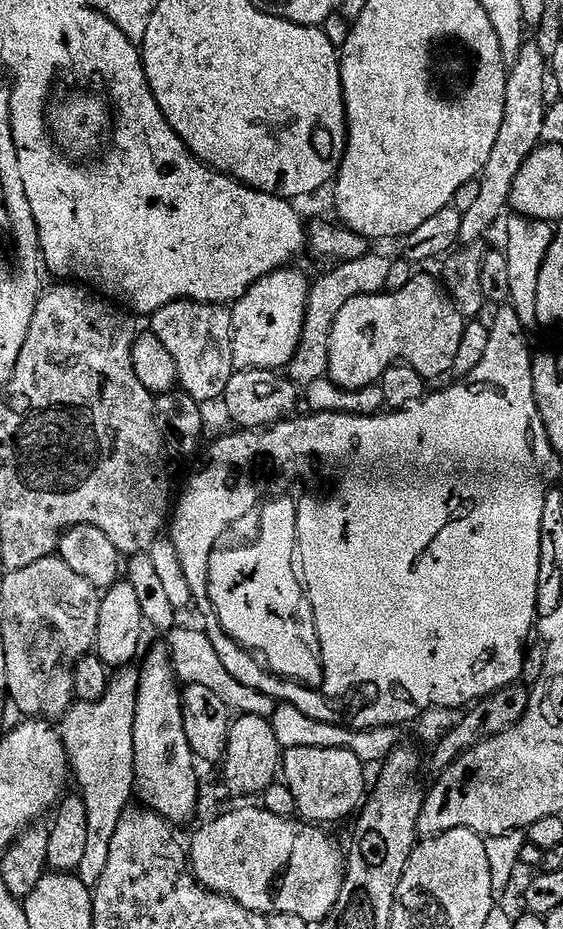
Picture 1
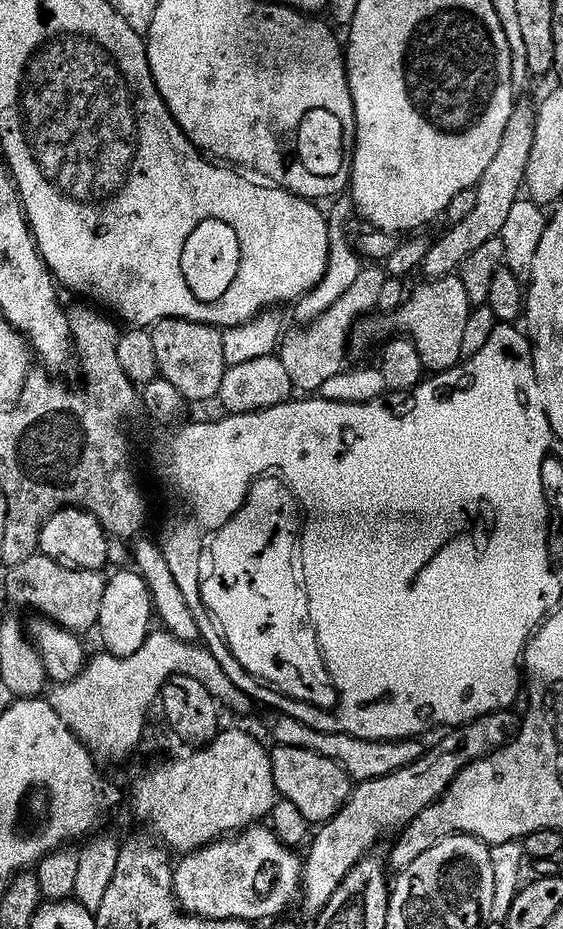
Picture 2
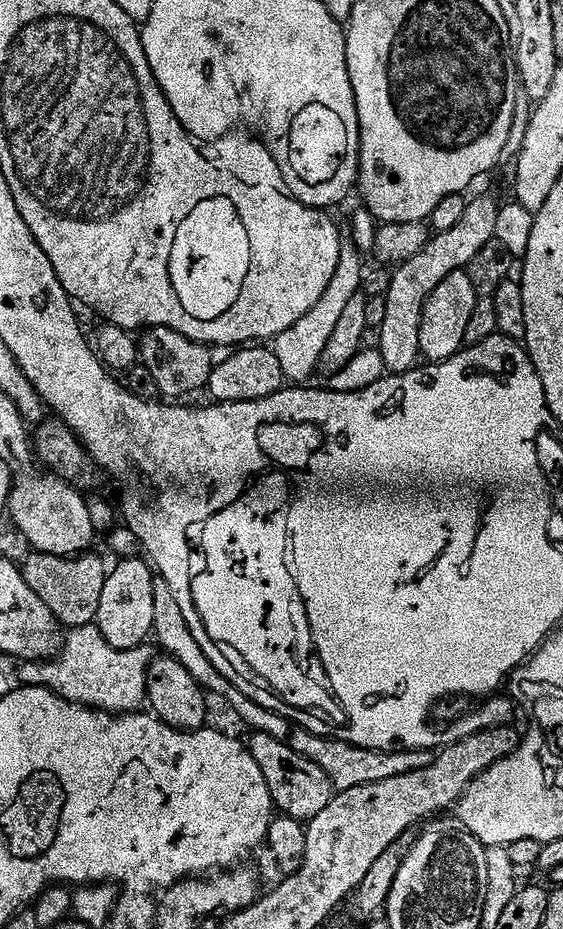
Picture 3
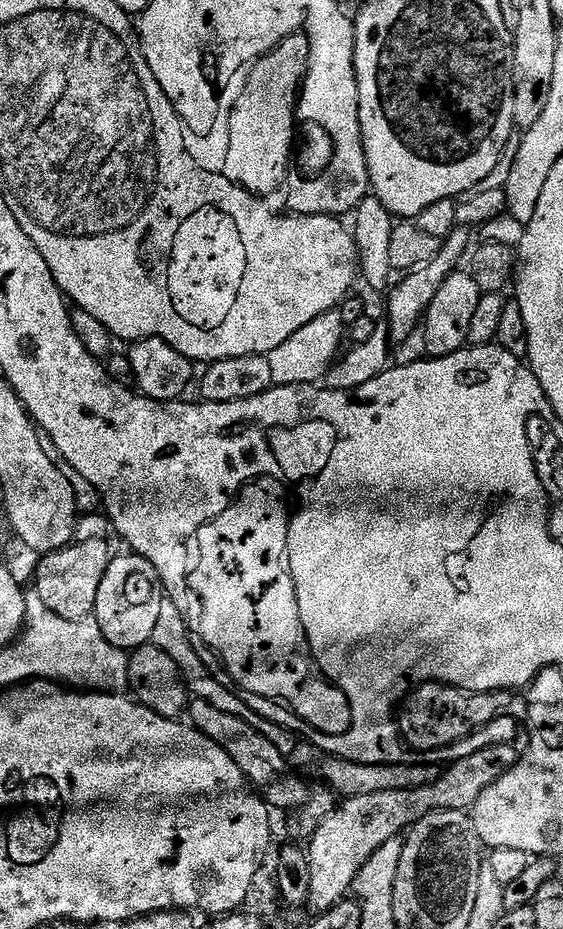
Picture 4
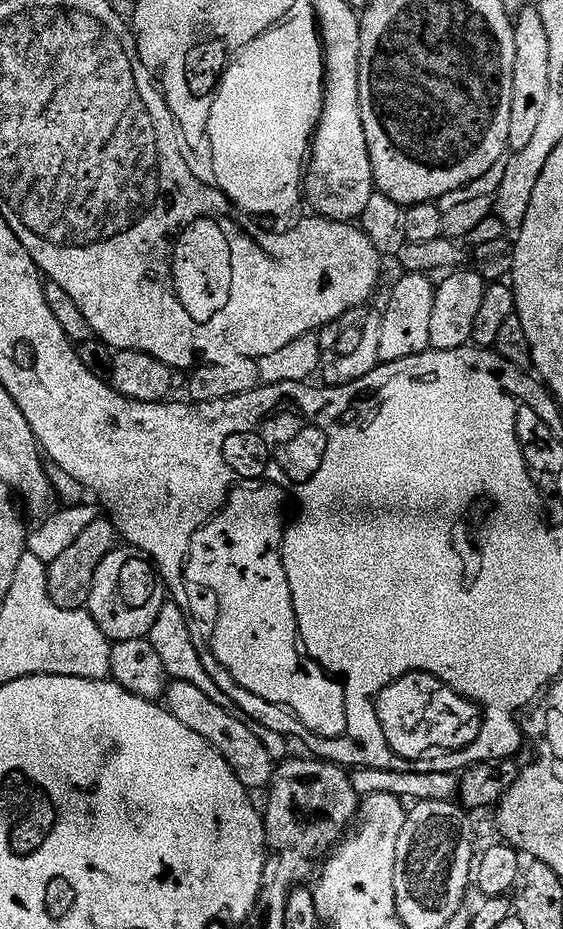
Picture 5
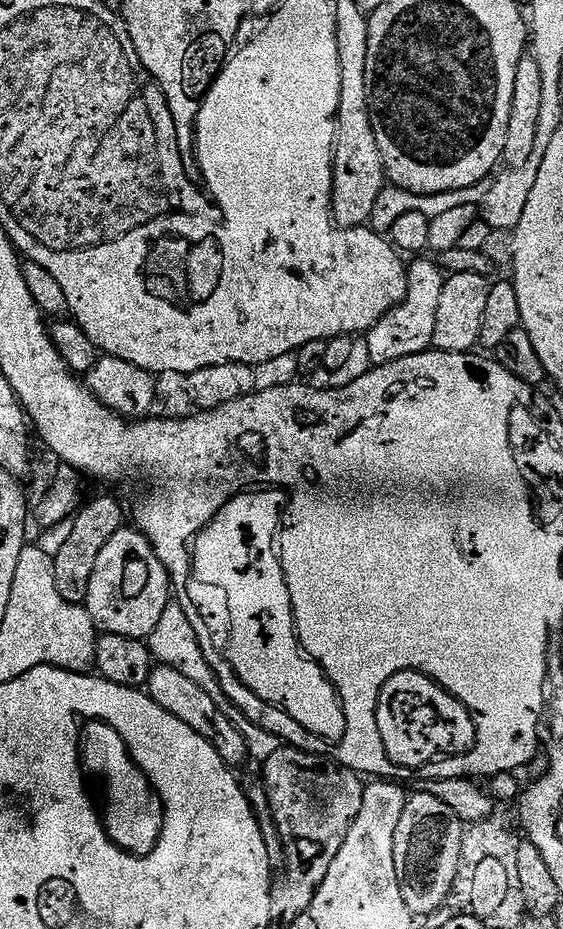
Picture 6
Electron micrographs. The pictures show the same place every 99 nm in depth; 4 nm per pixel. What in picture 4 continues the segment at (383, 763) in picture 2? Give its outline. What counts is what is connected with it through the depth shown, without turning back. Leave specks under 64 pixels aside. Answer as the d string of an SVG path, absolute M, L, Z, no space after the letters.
M307 742L290 752L290 760L301 773L320 772L325 785L331 786L341 797L375 794L390 790L410 790L434 783L441 776L441 769L432 762L413 762L410 764L359 764L353 760L344 760L340 756L326 755L325 749L315 748Z

